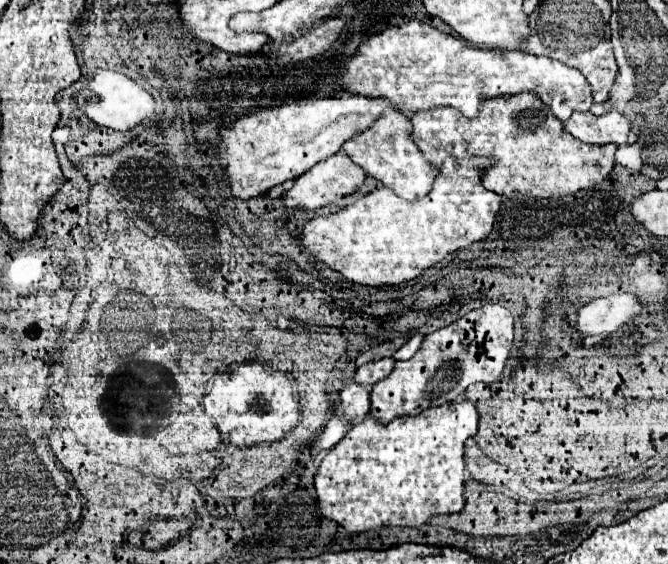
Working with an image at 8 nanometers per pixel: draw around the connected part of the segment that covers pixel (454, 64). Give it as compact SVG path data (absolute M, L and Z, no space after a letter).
M417 20L387 28L363 42L355 56L345 62L341 84L351 94L389 98L405 116L433 106L455 106L467 118L473 118L485 98L525 90L537 92L559 120L567 120L573 110L593 106L593 90L585 76L571 66L563 66L563 62L523 52L501 54L499 50L473 48L463 38Z

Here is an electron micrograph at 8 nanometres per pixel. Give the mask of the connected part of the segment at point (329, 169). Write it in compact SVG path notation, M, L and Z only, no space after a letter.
M333 154L321 162L317 162L311 170L307 170L305 174L301 174L293 188L285 192L285 206L287 208L307 208L307 210L315 210L321 206L327 206L331 202L335 202L341 196L353 194L365 180L365 172L361 170L361 166L357 166L355 162L351 162L351 158L347 154Z

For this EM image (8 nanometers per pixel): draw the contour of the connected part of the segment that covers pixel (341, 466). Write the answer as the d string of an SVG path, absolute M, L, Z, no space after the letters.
M469 400L431 406L417 416L401 416L389 424L381 424L373 416L367 416L365 420L353 424L345 438L321 460L319 472L315 474L315 490L321 514L341 524L347 532L365 532L379 526L419 528L433 514L461 512L465 508L463 444L469 436L477 434L477 426L479 414Z

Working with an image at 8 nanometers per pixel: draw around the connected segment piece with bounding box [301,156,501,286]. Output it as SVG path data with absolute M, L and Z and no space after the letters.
M445 158L443 166L439 168L439 174L431 186L431 192L425 198L419 200L403 200L387 186L381 186L355 202L343 206L337 212L315 216L305 224L305 230L301 232L301 244L315 254L321 262L325 262L329 268L341 272L347 280L367 286L391 286L401 284L407 280L417 278L425 268L441 262L449 252L455 252L459 248L467 248L475 240L487 238L487 234L493 228L493 220L499 212L501 196L495 192L487 192L481 184L481 174L485 166L489 166L493 160L489 158Z

